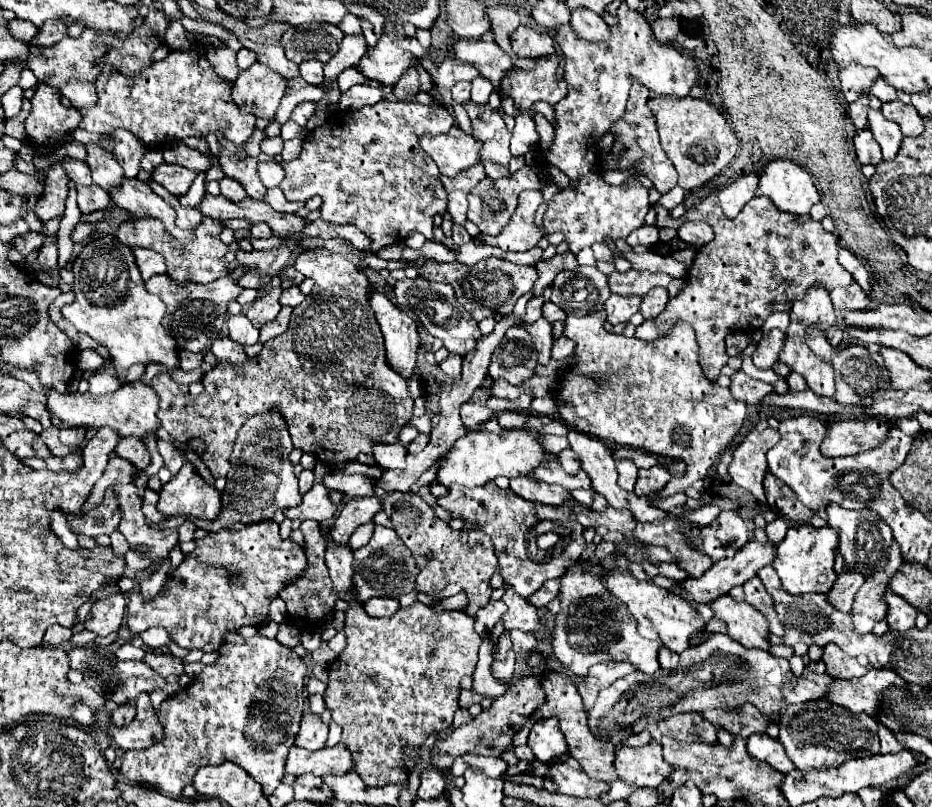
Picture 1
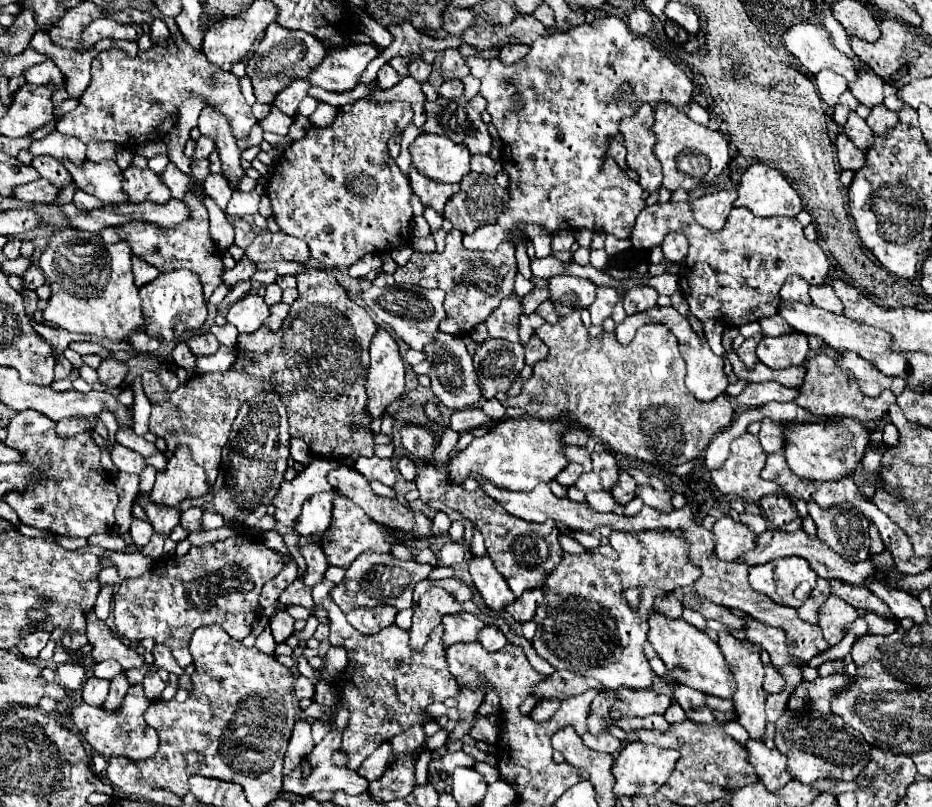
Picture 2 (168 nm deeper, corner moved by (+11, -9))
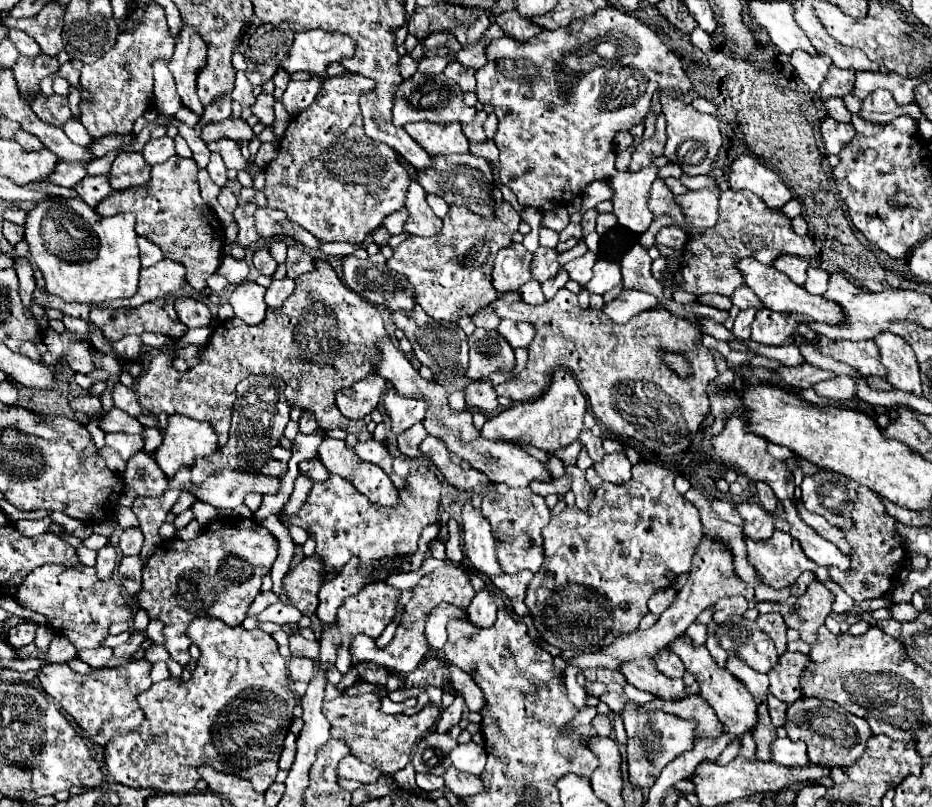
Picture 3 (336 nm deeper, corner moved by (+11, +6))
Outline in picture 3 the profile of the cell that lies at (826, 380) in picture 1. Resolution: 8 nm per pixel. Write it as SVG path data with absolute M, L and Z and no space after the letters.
M765 308L757 312L751 324L751 340L767 346L783 346L789 338L793 338L801 322L805 322L805 318L799 314L771 312Z

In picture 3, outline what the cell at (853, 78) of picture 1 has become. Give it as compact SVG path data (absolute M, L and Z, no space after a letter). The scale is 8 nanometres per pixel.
M793 52L791 54L791 66L795 68L795 74L813 90L819 92L819 86L823 84L823 76L827 76L827 68L831 68L829 56L813 56L809 52Z

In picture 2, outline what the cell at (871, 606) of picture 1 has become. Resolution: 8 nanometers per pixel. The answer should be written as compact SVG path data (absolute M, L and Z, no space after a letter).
M827 597L827 601L819 607L817 613L817 625L821 627L829 647L841 641L841 637L845 635L843 625L851 625L855 619L857 619L855 609L849 603L843 603L843 599L839 597Z

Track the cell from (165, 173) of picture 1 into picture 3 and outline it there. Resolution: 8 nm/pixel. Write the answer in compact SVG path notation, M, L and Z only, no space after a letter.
M119 152L111 166L111 188L123 192L125 188L143 186L149 180L149 170L141 152Z

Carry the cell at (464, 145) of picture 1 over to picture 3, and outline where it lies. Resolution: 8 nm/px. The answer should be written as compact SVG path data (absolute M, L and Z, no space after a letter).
M415 122L415 124L405 124L405 130L431 156L469 152L469 142L459 124L443 126L433 122Z

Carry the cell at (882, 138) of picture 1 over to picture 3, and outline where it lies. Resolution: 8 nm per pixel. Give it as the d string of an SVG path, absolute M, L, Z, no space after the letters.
M829 98L825 102L825 108L827 108L829 116L835 118L837 122L851 122L851 112L847 110L847 106L841 98Z

